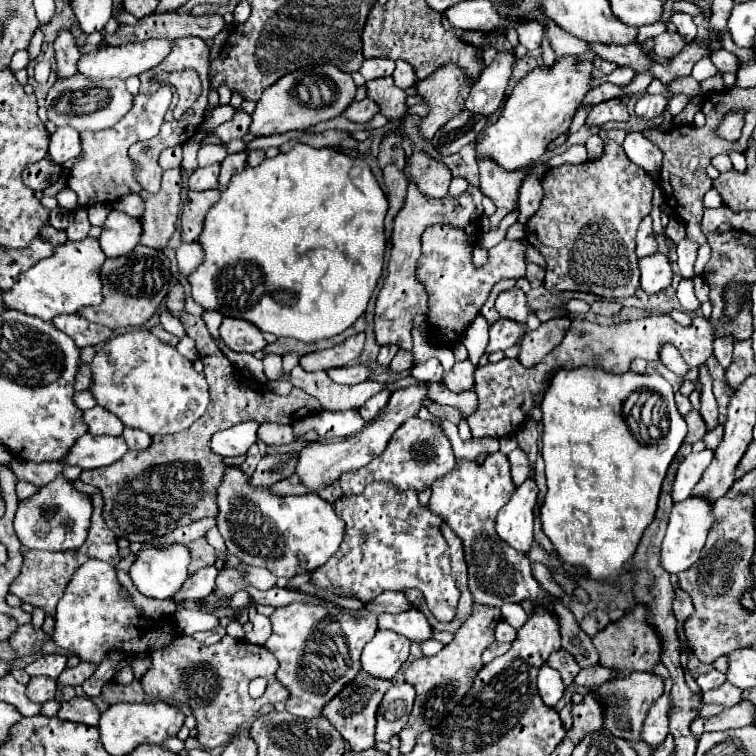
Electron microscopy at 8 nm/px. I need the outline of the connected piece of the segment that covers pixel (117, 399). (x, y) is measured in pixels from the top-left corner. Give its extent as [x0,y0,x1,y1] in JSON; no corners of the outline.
[89,330,209,434]

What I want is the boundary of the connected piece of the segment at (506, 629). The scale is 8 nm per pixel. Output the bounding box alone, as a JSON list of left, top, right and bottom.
[495,620,517,644]

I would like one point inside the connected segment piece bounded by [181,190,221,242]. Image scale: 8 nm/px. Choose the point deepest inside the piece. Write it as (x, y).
(198, 203)

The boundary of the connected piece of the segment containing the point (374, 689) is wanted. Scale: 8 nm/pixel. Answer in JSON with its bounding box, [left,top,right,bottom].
[323,670,393,752]

